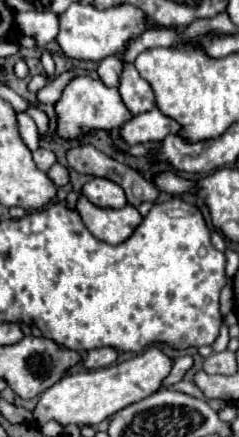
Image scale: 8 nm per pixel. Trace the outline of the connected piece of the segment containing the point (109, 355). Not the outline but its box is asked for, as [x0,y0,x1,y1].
[84,348,118,370]

